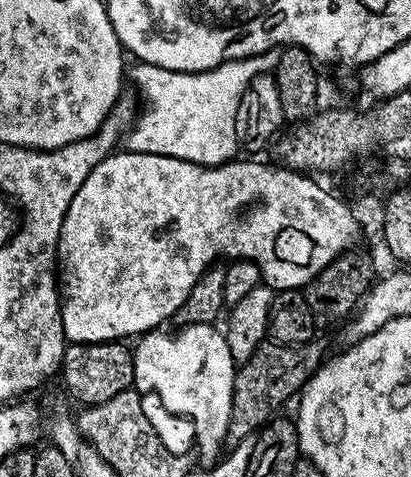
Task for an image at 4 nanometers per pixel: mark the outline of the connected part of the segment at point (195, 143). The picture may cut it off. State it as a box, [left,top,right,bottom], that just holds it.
[127,49,281,165]

